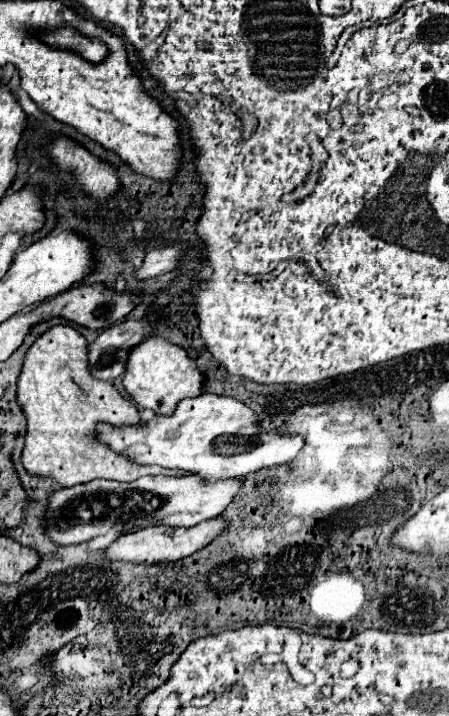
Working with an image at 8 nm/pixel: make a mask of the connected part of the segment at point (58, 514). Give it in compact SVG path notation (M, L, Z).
M144 476L134 482L114 482L114 480L92 480L88 484L78 484L72 488L64 488L52 494L48 510L46 510L46 534L60 546L66 544L80 544L88 542L96 536L104 536L106 532L136 532L146 526L184 526L190 528L194 524L200 524L208 518L216 518L228 508L228 504L234 500L236 492L240 490L246 476L236 476L228 480L218 482L206 482L200 476L184 476L184 478L172 478L172 476Z

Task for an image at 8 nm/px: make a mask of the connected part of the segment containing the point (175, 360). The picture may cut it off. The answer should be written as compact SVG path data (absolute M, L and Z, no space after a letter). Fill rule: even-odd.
M150 336L136 348L132 348L128 356L128 366L124 372L124 388L132 396L132 400L142 406L150 408L156 414L172 414L180 400L184 398L196 398L202 394L204 388L204 376L198 370L196 362L188 358L184 348L160 338Z

